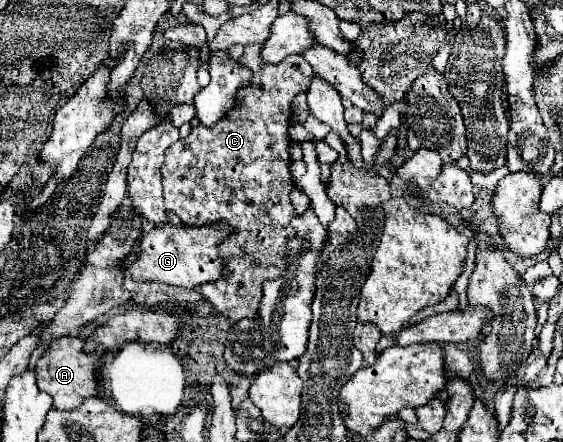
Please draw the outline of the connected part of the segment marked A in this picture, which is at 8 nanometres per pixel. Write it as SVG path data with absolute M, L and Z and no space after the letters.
M60 337L54 339L44 355L36 363L36 385L54 399L56 409L76 409L84 397L96 395L96 371L100 367L100 355L84 351L82 337Z

